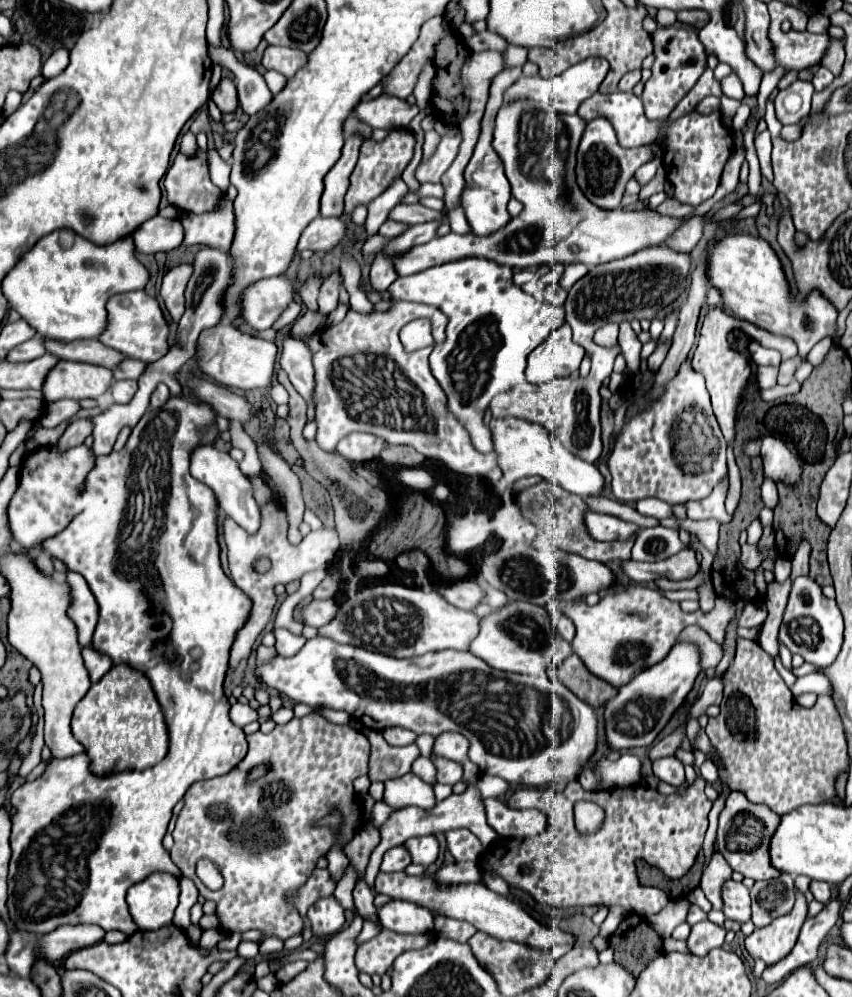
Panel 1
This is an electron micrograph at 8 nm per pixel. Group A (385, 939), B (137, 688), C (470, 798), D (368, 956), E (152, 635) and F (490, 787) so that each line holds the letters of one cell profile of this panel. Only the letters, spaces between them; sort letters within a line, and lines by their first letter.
A D
B
C
E
F

